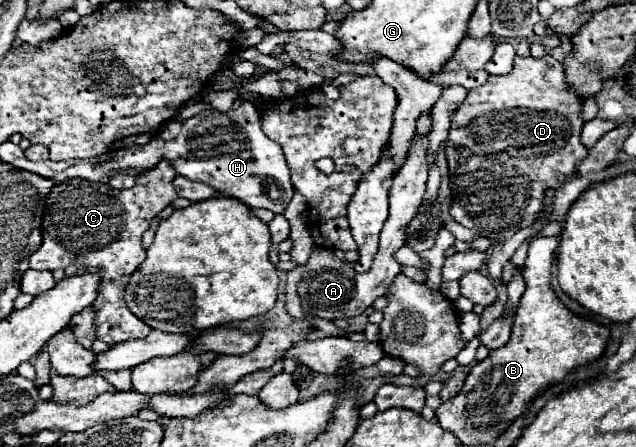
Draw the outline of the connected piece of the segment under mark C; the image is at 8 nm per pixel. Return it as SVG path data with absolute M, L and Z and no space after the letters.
M159 163L155 169L147 171L145 175L137 177L135 187L131 189L113 189L109 185L95 185L95 183L83 183L83 181L71 181L71 183L61 183L55 185L51 189L51 195L47 195L47 203L45 203L45 217L43 217L43 243L41 247L31 255L29 259L29 267L31 269L45 269L45 271L55 271L55 269L63 269L67 267L71 261L75 261L79 265L79 271L93 271L97 269L103 279L101 279L101 289L99 289L99 297L95 299L93 307L97 309L97 339L105 341L107 345L113 343L121 343L127 339L139 339L139 337L147 337L149 335L149 327L147 323L143 323L141 319L137 319L125 305L125 297L123 291L129 283L131 273L145 261L145 251L141 247L141 237L143 233L149 229L149 223L173 201L177 199L173 187L171 187L171 179L175 177L175 171L171 167L171 163Z

